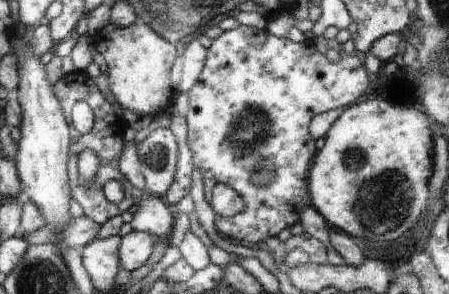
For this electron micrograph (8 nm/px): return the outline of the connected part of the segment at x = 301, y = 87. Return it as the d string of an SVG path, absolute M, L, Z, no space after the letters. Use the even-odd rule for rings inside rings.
M239 24L239 26L232 30L224 31L219 37L212 40L211 46L206 48L206 60L203 66L203 71L199 76L199 79L193 84L193 87L188 91L189 111L187 111L187 141L188 148L190 149L193 157L193 165L201 171L204 181L204 195L208 203L211 203L212 189L216 183L223 183L223 185L229 185L231 189L237 192L237 195L241 196L241 199L245 201L245 209L230 218L224 218L221 216L216 217L214 224L216 230L227 237L233 237L233 239L239 239L239 241L249 241L249 243L261 243L267 241L267 237L275 237L279 231L287 229L287 227L293 227L295 223L299 223L301 219L301 213L305 211L305 207L312 205L312 197L309 197L309 189L307 187L307 177L311 174L309 165L311 165L311 159L315 155L315 141L313 141L313 135L311 134L311 121L316 115L325 113L327 110L340 109L339 103L354 103L357 99L363 97L363 93L367 91L369 87L369 77L367 77L367 71L363 67L363 63L353 57L353 55L343 55L341 63L331 63L327 61L325 54L321 54L312 39L307 39L302 43L295 43L289 38L278 38L272 33L269 33L266 28L254 28L252 26L245 26ZM261 163L269 163L273 167L273 179L263 185L263 187L255 187L255 183L251 183L252 170Z

